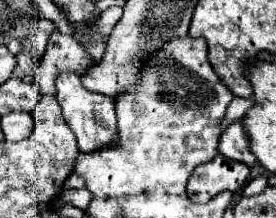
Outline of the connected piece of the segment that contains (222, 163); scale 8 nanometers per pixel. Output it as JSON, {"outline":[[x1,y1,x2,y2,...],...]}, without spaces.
{"outline":[[215,156,211,162,195,168,187,190,193,202,209,202,215,194,229,190,237,192,249,180,251,168,245,164,237,164,225,156]]}

